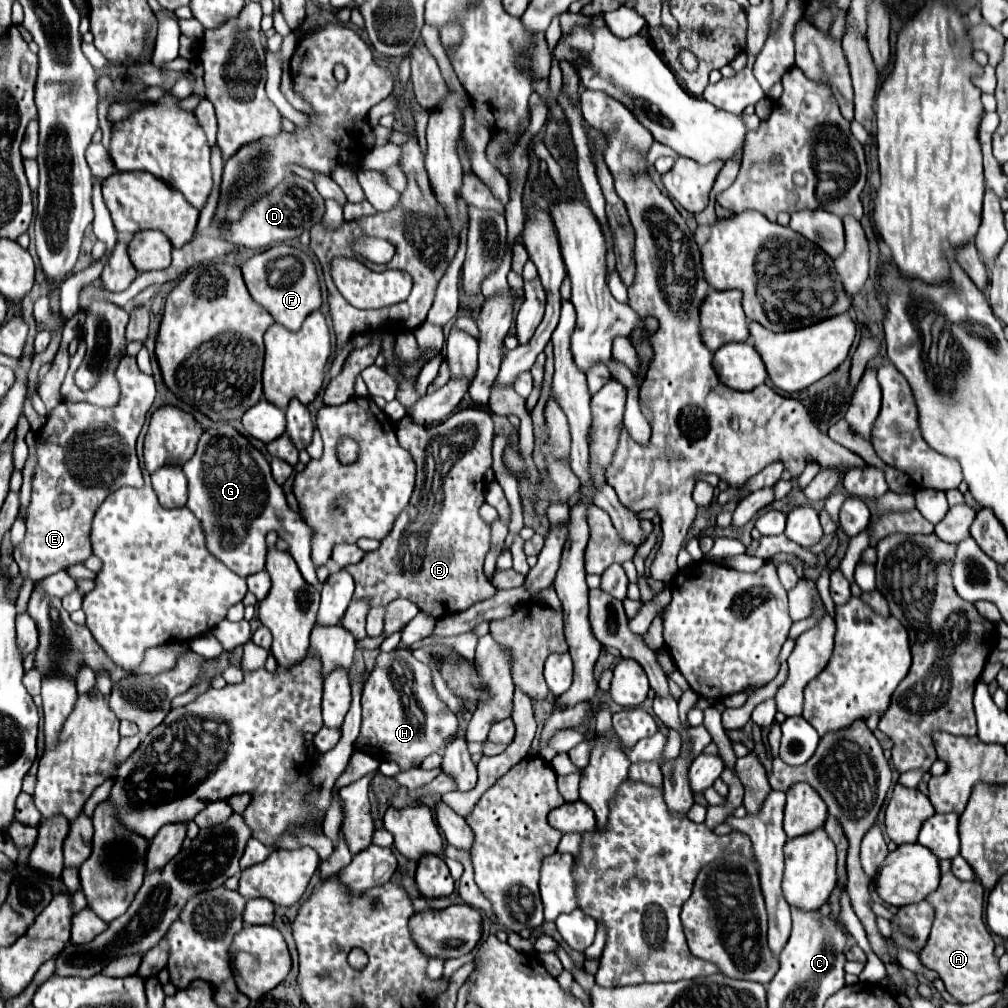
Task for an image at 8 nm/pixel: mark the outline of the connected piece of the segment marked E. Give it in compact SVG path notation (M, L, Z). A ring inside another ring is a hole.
M128 354L120 358L116 374L120 382L120 400L116 406L100 408L88 402L62 402L38 432L38 466L26 514L26 538L14 550L20 574L8 578L14 594L18 594L24 580L36 584L40 578L48 578L62 568L86 562L92 554L90 524L104 498L122 486L144 486L136 456L136 438L156 398L156 386L154 378L142 374L136 358ZM86 482L112 482L112 486L88 486Z

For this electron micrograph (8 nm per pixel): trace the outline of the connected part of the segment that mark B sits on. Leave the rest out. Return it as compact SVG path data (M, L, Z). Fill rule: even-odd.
M468 408L468 410L456 412L446 422L428 426L428 428L416 426L408 416L404 416L400 422L396 422L396 436L400 446L412 454L418 470L412 502L400 514L400 520L394 522L392 532L380 542L380 548L364 554L364 558L358 564L346 566L344 570L348 570L348 574L352 574L356 582L354 600L366 600L370 608L376 608L376 606L386 606L396 598L408 598L420 608L422 614L438 620L446 614L468 610L476 602L488 600L496 594L496 588L484 576L484 558L492 548L490 524L484 522L478 514L480 506L484 504L484 472L492 466L494 424L488 412ZM420 502L424 504L428 502L426 510L422 510L422 514L428 514L428 518L420 520L420 522L428 522L428 526L424 526L426 530L422 530L420 524L412 524L412 520L416 518L416 506Z

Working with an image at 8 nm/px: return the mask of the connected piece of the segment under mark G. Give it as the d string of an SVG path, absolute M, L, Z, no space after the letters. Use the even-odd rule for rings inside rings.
M224 426L220 432L216 428L204 430L196 454L182 468L188 478L186 506L202 522L208 550L218 560L242 578L264 570L266 534L274 530L288 544L288 552L296 560L304 580L312 586L316 584L316 566L310 558L312 528L288 506L282 486L272 478L266 456L244 434L232 426Z

